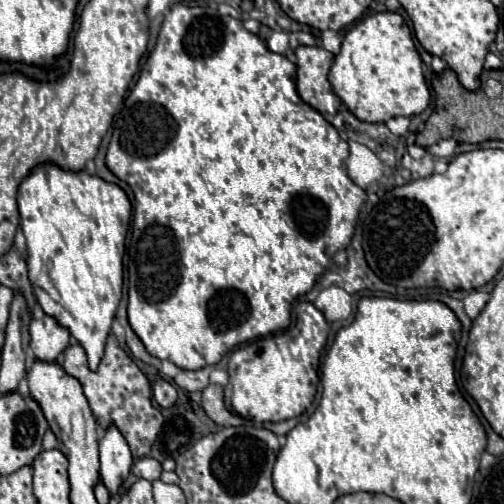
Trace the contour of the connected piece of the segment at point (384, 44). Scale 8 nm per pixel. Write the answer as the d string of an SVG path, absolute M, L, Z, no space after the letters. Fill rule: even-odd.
M397 12L371 14L347 30L329 70L329 82L349 112L363 122L387 122L395 116L409 118L421 114L431 100L411 32Z

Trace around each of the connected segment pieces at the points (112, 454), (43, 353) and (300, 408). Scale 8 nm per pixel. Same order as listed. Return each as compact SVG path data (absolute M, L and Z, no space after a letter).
M115 426L103 432L99 440L99 456L101 456L101 480L107 486L111 496L117 496L121 484L127 480L131 472L131 450L125 438L117 432Z
M51 316L31 320L29 334L31 334L29 346L35 354L35 360L41 362L57 362L71 342L69 332L65 328L59 328L59 324L51 320Z
M297 302L295 304L295 314L297 314L297 322L295 328L289 328L281 334L275 336L265 336L259 340L249 342L243 348L237 348L231 358L229 358L229 384L225 386L225 406L231 408L233 412L237 412L243 418L249 418L253 422L265 424L265 422L283 422L283 420L291 420L299 414L303 414L317 392L317 370L319 370L319 360L321 360L321 350L327 342L327 332L329 332L329 324L325 320L325 316L311 304L311 302Z

